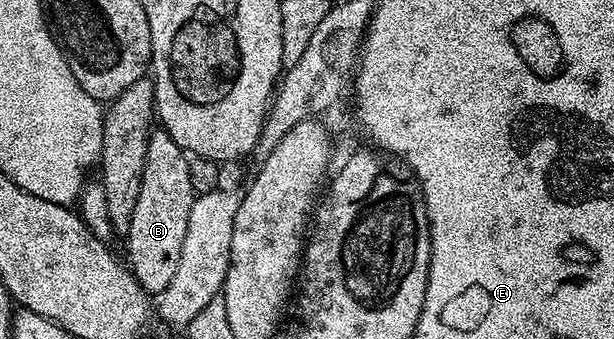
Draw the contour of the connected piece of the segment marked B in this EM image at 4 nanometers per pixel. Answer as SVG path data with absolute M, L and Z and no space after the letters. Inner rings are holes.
M164 129L149 132L147 161L143 165L143 185L139 189L135 213L131 216L131 229L124 236L123 243L129 250L129 270L137 283L153 297L171 285L171 277L175 277L179 269L183 237L187 234L187 217L191 217L191 205L195 198L189 165L186 152Z

